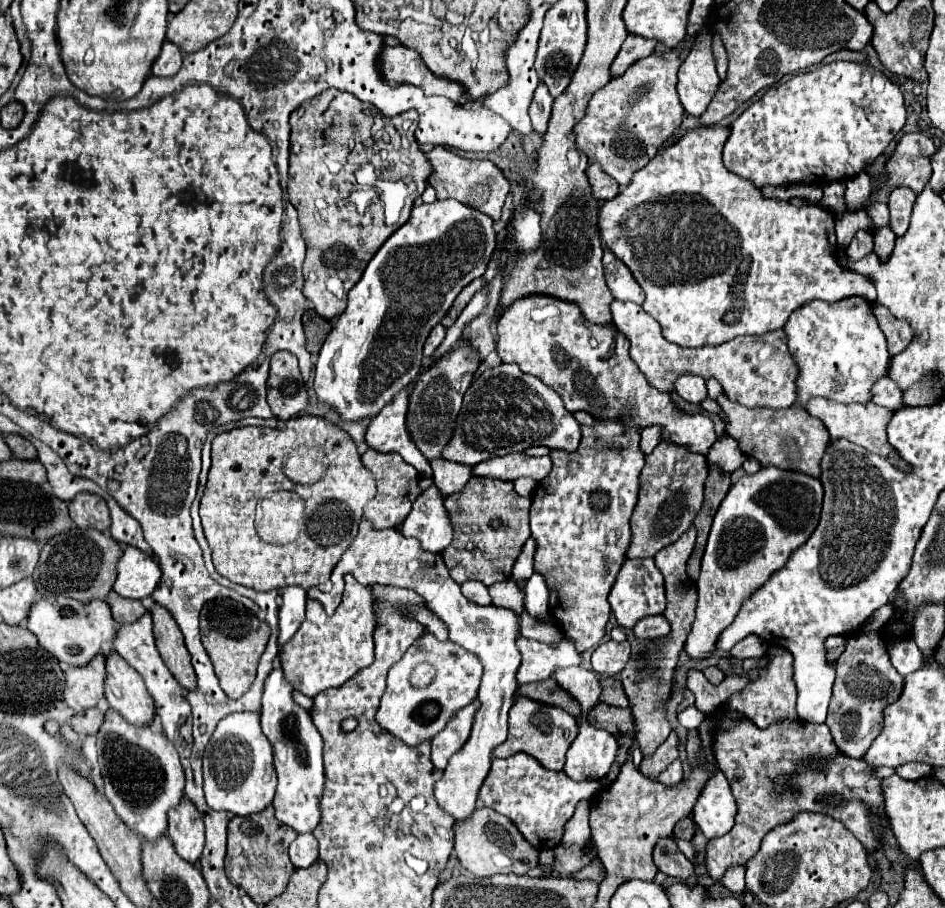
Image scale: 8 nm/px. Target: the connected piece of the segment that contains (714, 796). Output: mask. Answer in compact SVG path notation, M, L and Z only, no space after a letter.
M717 771L699 795L693 807L693 819L707 839L717 839L733 829L735 813L737 805L729 781Z

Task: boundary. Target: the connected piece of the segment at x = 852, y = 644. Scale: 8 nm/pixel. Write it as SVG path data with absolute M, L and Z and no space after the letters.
M877 631L857 633L849 637L845 651L841 653L835 665L837 679L833 683L833 697L829 703L827 725L839 749L857 759L861 759L867 753L875 737L881 733L885 707L895 703L903 691L905 679L891 665L883 643L885 641Z

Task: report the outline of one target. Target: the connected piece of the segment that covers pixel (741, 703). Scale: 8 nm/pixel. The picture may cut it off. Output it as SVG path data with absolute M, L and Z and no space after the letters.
M769 647L767 649L767 665L759 669L757 679L745 685L743 691L733 693L721 709L729 709L729 713L741 713L749 721L753 721L759 729L767 729L771 723L789 719L789 721L799 721L797 711L795 711L795 701L797 701L797 687L793 681L793 657L787 649L783 647Z

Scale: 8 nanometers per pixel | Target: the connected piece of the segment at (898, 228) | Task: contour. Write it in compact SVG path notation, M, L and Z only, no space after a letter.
M897 187L889 197L887 205L891 211L891 229L897 237L901 237L909 227L909 217L911 217L915 197L917 193L909 187Z

